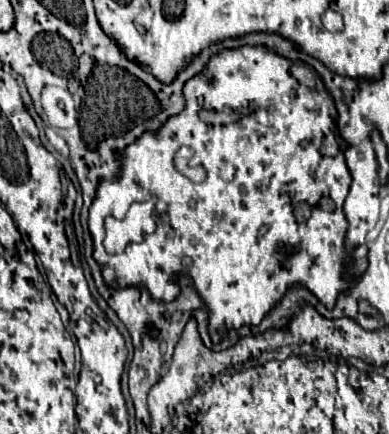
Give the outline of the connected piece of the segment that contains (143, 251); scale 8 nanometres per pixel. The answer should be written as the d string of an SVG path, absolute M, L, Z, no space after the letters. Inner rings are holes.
M243 46L213 56L207 64L207 72L185 84L185 110L167 120L157 136L145 132L135 144L123 150L121 176L117 182L101 182L89 208L95 260L111 264L115 276L119 276L119 284L147 284L147 290L157 300L173 300L179 294L173 274L191 276L199 296L203 296L211 308L211 336L215 336L215 342L219 342L229 328L239 328L243 324L257 326L283 298L287 284L295 284L295 280L311 288L327 308L335 306L341 290L355 284L345 276L349 268L345 264L347 220L343 216L343 200L349 192L351 174L343 158L345 144L335 126L337 110L321 82L314 89L303 86L289 74L289 68L289 60L265 46ZM185 144L195 152L191 166L205 168L207 176L203 182L192 182L175 168L174 155L177 148ZM147 196L157 198L153 210L157 230L145 234L145 240L139 244L127 244L121 254L103 252L105 218L125 216L133 202L145 202ZM321 198L329 198L335 204L333 212L319 208ZM297 204L311 206L309 214L297 212Z

